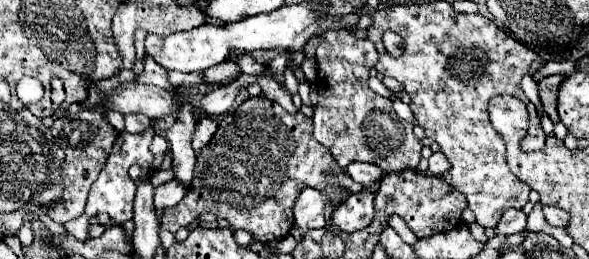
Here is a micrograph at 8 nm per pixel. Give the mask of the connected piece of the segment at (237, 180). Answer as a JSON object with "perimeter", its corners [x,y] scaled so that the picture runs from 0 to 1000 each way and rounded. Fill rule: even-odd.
{"perimeter":[[[450,371],[419,378],[399,432],[382,440],[358,548],[334,595],[324,734],[297,795],[284,803],[273,873],[301,896],[331,857],[345,819],[385,849],[392,880],[423,888],[436,927],[477,927],[497,873],[497,780],[521,718],[555,757],[555,842],[576,788],[582,718],[555,718],[562,656],[576,649],[548,556],[531,533],[528,456],[511,425],[491,440]]]}

